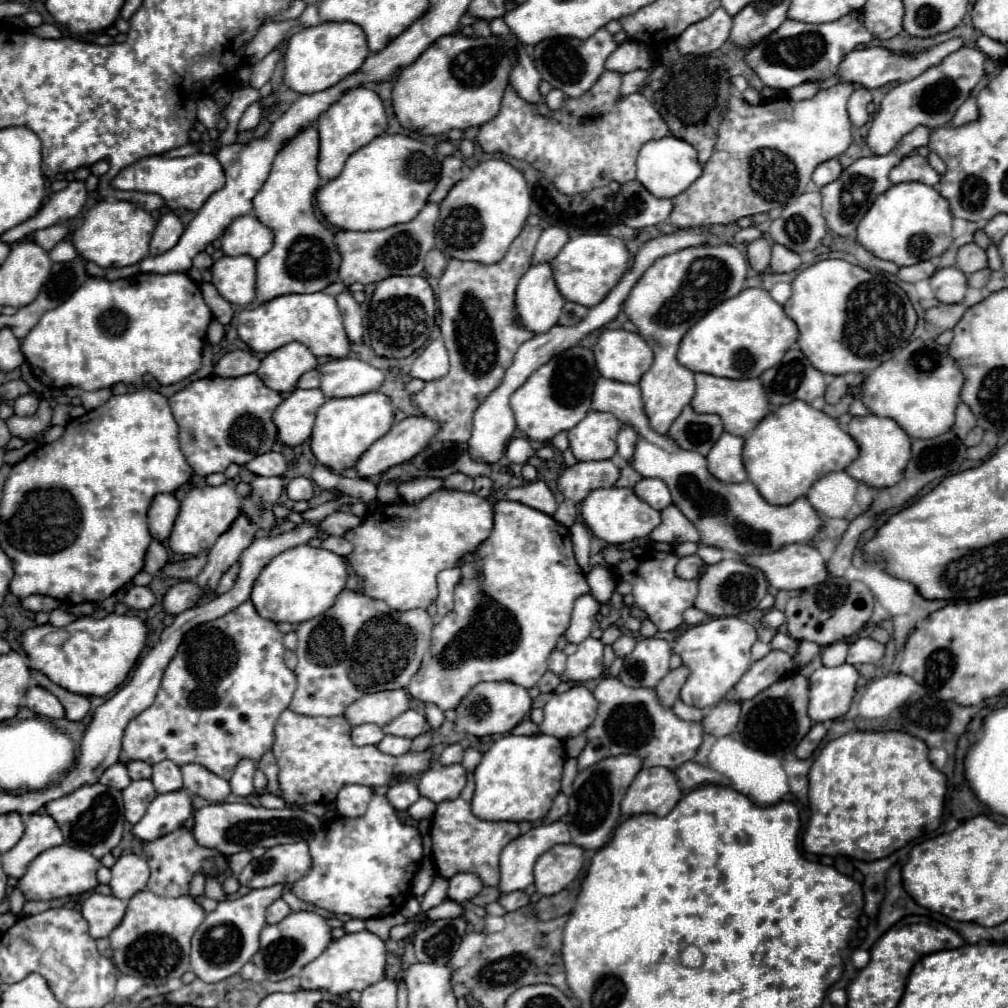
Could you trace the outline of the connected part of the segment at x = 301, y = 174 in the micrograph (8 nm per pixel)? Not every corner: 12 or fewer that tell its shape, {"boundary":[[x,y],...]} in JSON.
{"boundary":[[318,132],[280,148],[252,200],[274,232],[256,304],[336,282],[332,230],[314,216]]}

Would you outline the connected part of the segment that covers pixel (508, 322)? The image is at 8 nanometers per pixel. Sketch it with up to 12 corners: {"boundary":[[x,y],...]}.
{"boundary":[[540,226],[490,266],[454,258],[438,284],[450,372],[412,396],[470,440],[518,346],[514,292]]}

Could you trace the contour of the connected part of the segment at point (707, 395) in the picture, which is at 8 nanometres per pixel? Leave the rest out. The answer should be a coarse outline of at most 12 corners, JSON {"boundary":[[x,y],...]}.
{"boundary":[[696,374],[696,412],[742,438],[772,410],[760,380]]}

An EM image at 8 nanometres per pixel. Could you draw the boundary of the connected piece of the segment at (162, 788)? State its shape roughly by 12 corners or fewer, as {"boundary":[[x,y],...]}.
{"boundary":[[154,764],[150,780],[158,794],[182,788],[180,768]]}

